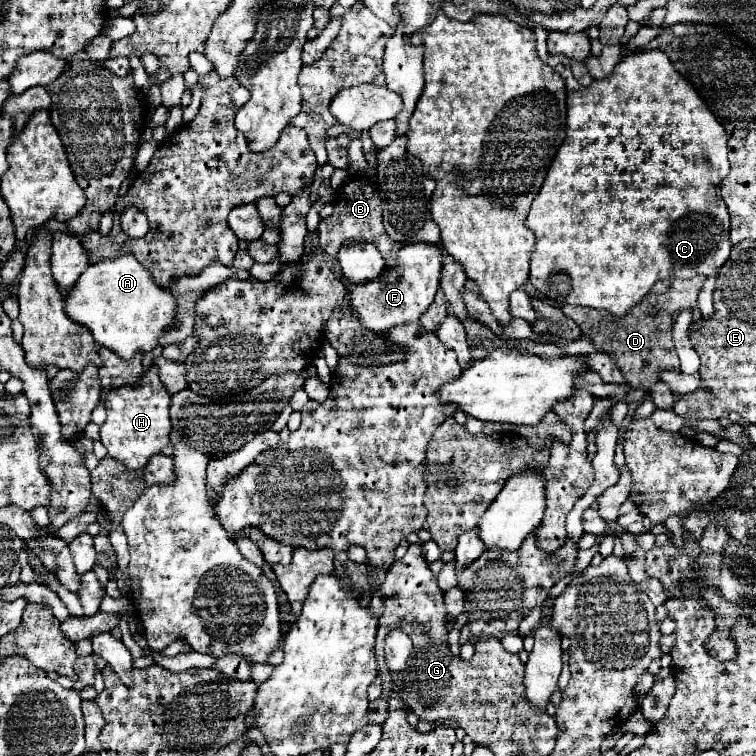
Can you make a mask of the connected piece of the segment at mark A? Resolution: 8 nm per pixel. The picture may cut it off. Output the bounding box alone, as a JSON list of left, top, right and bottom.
[64,255,176,359]

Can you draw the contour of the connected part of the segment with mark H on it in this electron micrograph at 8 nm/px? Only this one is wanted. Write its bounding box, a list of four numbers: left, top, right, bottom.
[100,365,170,469]

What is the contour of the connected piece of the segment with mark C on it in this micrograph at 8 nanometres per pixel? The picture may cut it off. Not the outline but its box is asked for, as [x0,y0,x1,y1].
[526,50,730,317]

